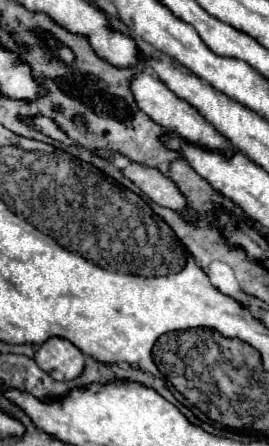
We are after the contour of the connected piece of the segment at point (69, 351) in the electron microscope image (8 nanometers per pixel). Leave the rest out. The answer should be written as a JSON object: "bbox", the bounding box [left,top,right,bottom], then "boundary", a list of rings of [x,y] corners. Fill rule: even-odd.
{"bbox":[34,337,84,381],"boundary":[[[50,337],[48,341],[44,341],[38,347],[34,361],[56,381],[70,381],[84,369],[82,351],[62,337]]]}

